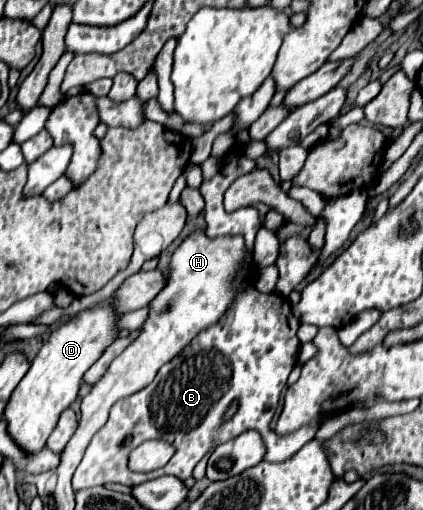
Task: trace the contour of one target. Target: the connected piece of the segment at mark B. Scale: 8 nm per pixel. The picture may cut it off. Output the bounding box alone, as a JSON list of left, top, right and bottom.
[73,285,323,491]

